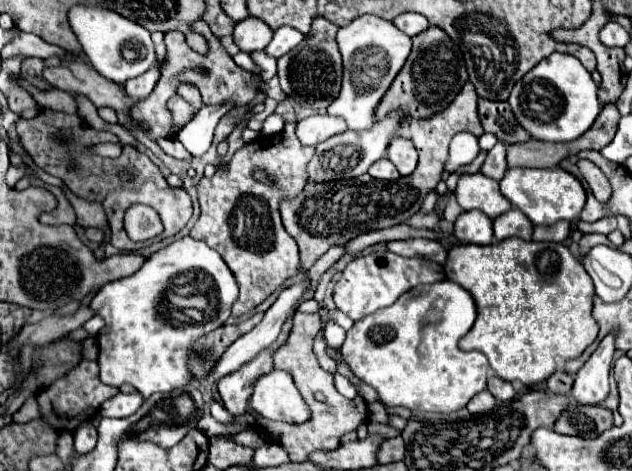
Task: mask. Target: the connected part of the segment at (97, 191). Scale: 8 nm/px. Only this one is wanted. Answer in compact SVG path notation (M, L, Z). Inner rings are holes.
M40 110L40 114L38 114L36 118L32 118L32 120L20 118L18 124L16 124L16 130L20 132L20 144L26 146L28 154L34 158L34 164L36 164L38 168L46 170L46 172L52 174L52 176L62 178L64 184L66 184L76 196L80 196L80 198L84 198L84 200L90 200L90 202L100 202L100 204L104 204L104 210L106 210L106 216L108 216L108 222L110 222L110 228L112 228L112 240L114 240L112 246L116 246L118 250L132 250L132 248L134 248L132 240L130 240L128 234L124 232L124 212L126 212L126 208L130 208L132 204L148 204L148 206L152 206L152 208L158 212L158 216L160 216L160 220L162 220L162 224L164 224L164 232L160 234L160 238L168 238L168 236L178 234L178 232L186 226L186 222L190 220L190 216L192 216L192 202L190 202L188 192L186 192L184 188L172 188L172 186L168 186L168 182L166 182L166 178L162 176L162 172L160 172L160 170L152 164L152 160L150 160L146 154L142 154L140 150L136 150L136 148L132 148L132 146L122 146L122 154L120 154L118 158L114 158L114 160L112 160L112 158L102 158L102 156L96 156L96 154L88 154L88 156L86 156L84 152L88 152L86 148L92 146L92 144L120 142L120 140L118 140L116 134L112 134L112 132L108 132L108 130L94 130L94 128L86 126L84 120L82 120L78 114L64 114L64 112L54 112L54 110ZM58 130L64 130L64 132L68 132L68 134L74 136L74 140L70 140L70 142L74 142L76 146L80 146L80 156L78 156L78 158L74 158L74 156L70 154L70 150L66 148L66 142L60 142L60 140L54 136Z

